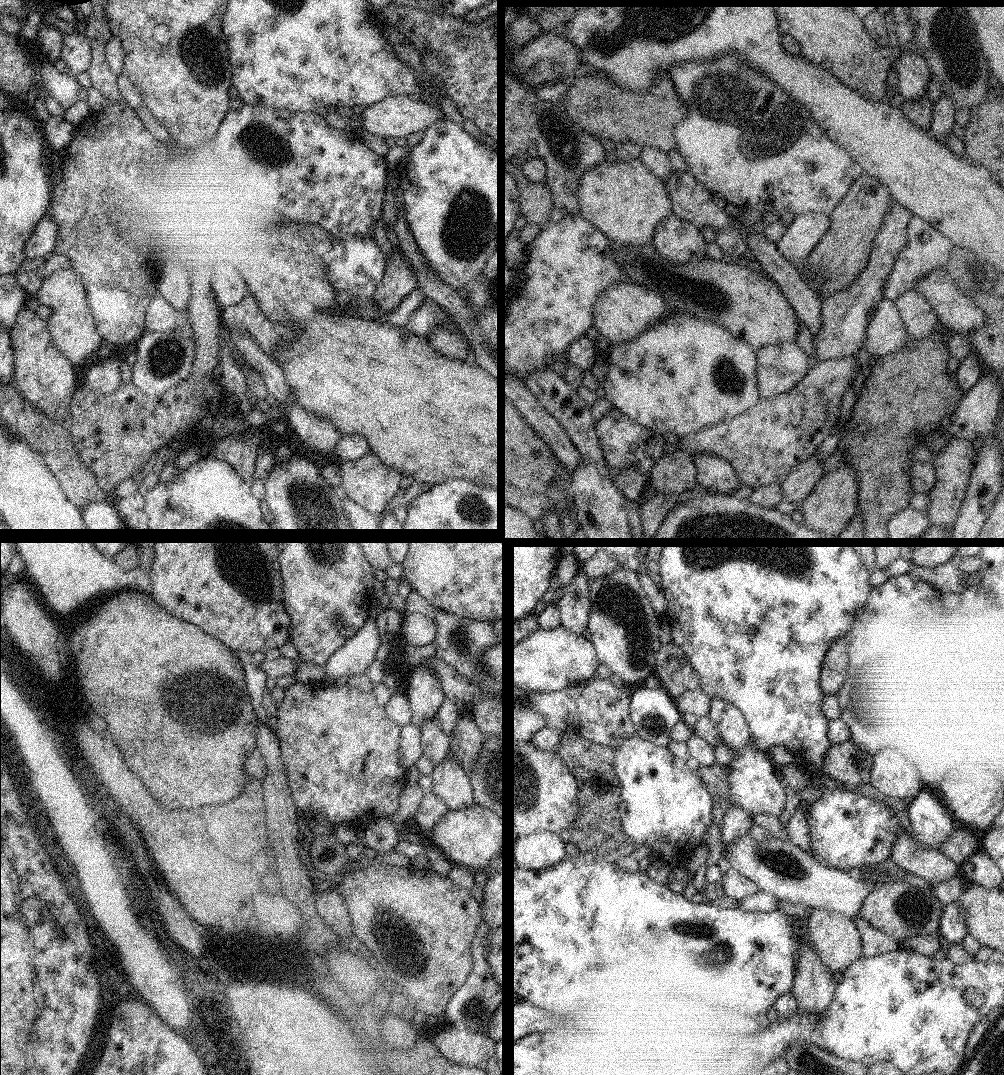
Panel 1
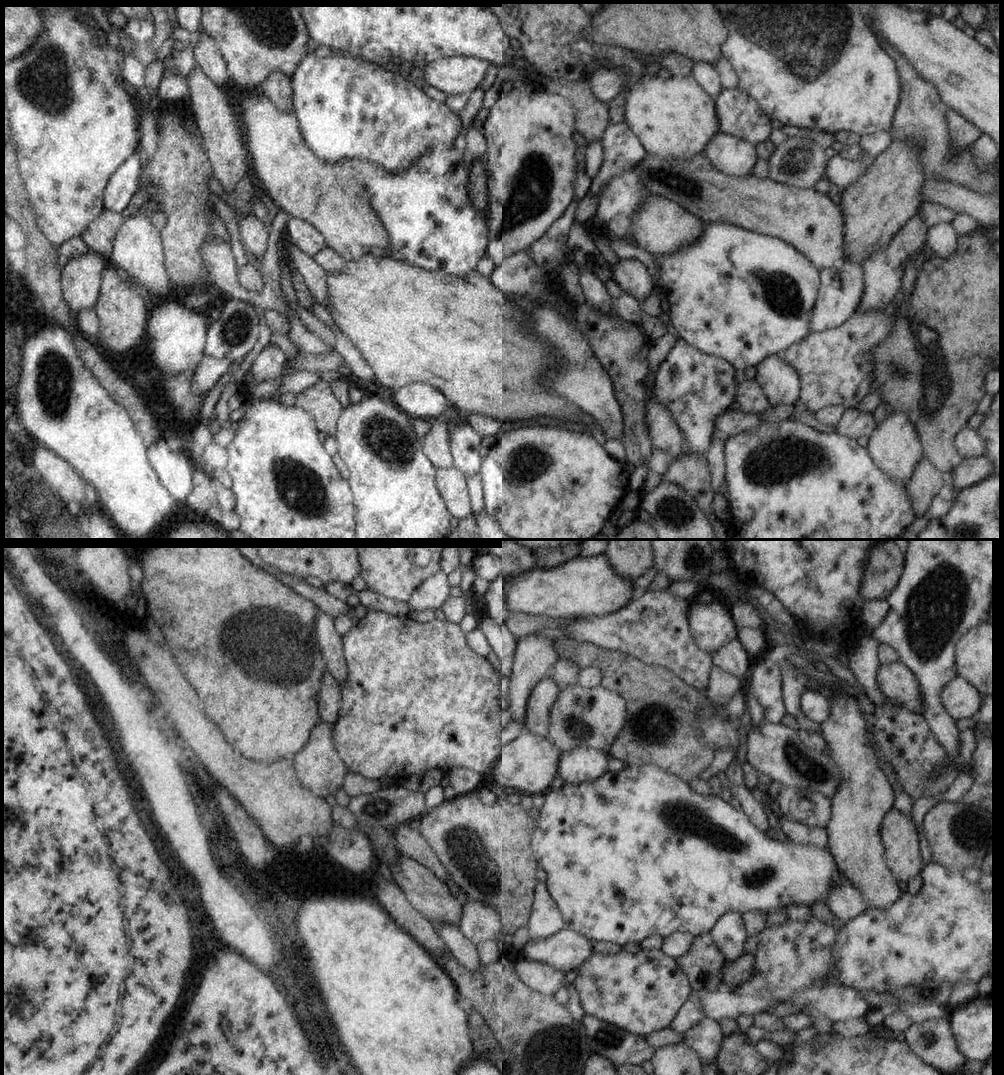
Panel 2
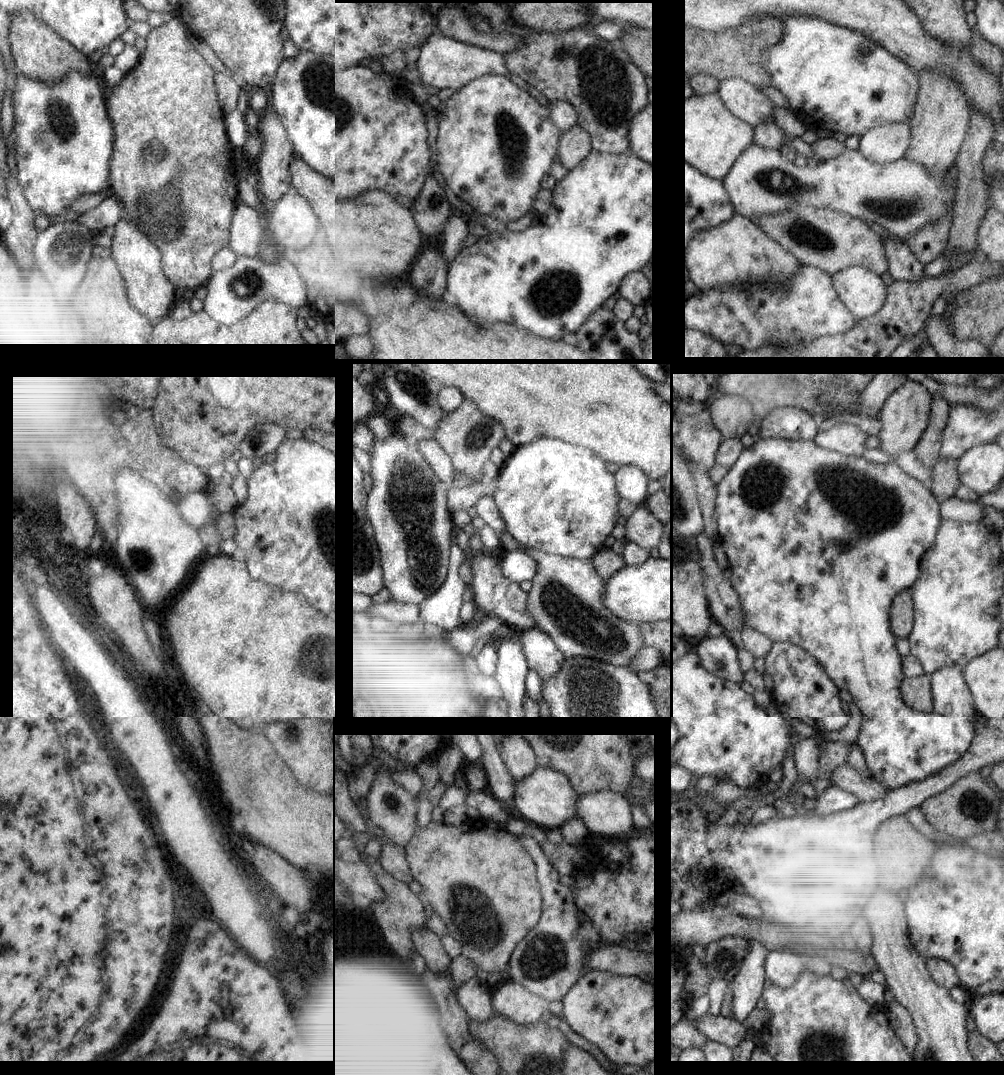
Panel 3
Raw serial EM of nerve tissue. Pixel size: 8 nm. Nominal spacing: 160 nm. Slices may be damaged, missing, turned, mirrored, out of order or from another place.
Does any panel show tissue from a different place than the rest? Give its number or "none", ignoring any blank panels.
none

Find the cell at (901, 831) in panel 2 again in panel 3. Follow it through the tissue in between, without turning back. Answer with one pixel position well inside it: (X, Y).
(903, 854)

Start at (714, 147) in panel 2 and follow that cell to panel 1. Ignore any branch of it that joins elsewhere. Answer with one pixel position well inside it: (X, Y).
(679, 241)

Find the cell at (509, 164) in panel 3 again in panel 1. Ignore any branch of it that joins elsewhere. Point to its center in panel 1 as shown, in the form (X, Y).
(454, 192)

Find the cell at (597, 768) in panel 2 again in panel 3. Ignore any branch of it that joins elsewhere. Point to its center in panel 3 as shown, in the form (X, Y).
(607, 814)

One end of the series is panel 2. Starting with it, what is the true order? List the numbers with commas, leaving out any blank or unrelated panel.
2, 1, 3

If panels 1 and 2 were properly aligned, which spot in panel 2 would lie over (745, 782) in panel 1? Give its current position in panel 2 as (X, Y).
(799, 705)

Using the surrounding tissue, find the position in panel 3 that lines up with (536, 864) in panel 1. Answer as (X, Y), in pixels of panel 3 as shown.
(589, 807)

